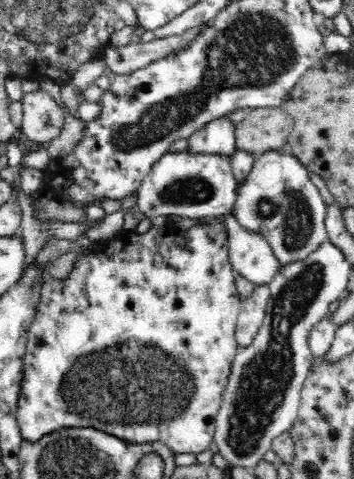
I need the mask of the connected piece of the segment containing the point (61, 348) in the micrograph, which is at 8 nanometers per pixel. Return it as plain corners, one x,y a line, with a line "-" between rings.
219,218
217,222
199,220
199,224
193,224
187,229
181,229
169,219
163,225
151,225
143,234
123,229
116,237
87,247
77,255
64,279
57,279
53,275
44,277
38,290
38,301
34,306
33,322
29,326
23,358
17,406
17,422
23,439
34,441
57,429
94,428
136,445
159,441
173,449
176,454
197,455
207,450
213,444
216,416
224,404
224,393
228,390
231,368
241,348
236,340
236,327
242,305
235,276
228,259
227,223

